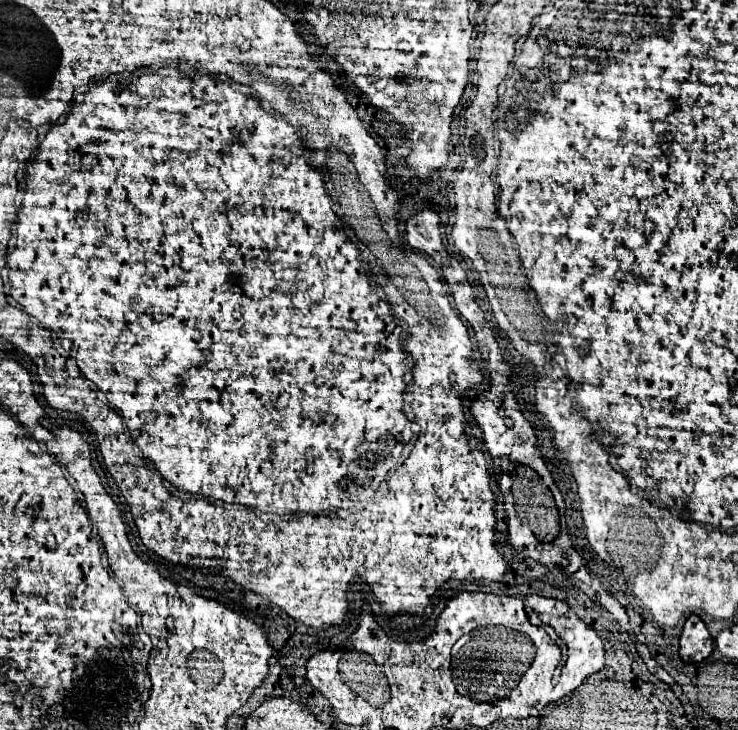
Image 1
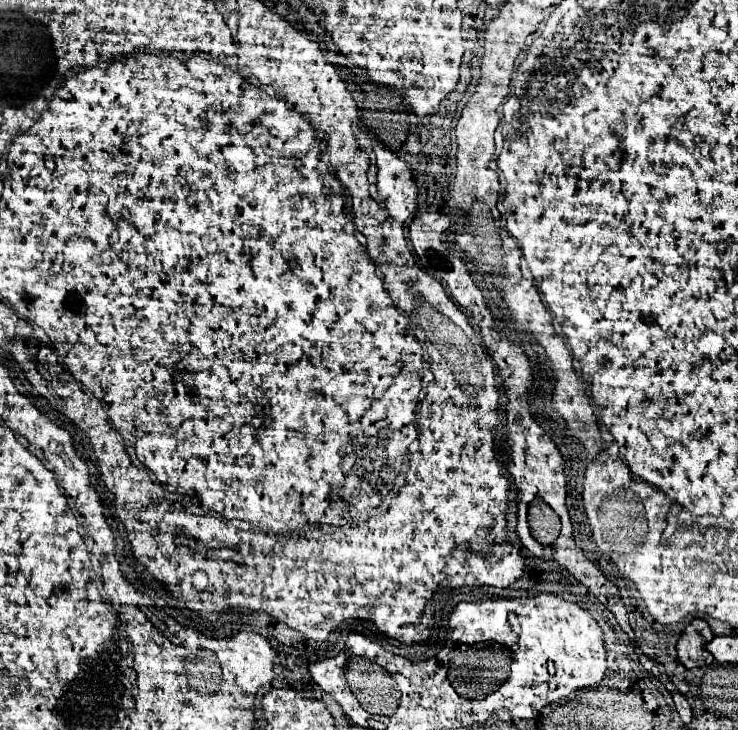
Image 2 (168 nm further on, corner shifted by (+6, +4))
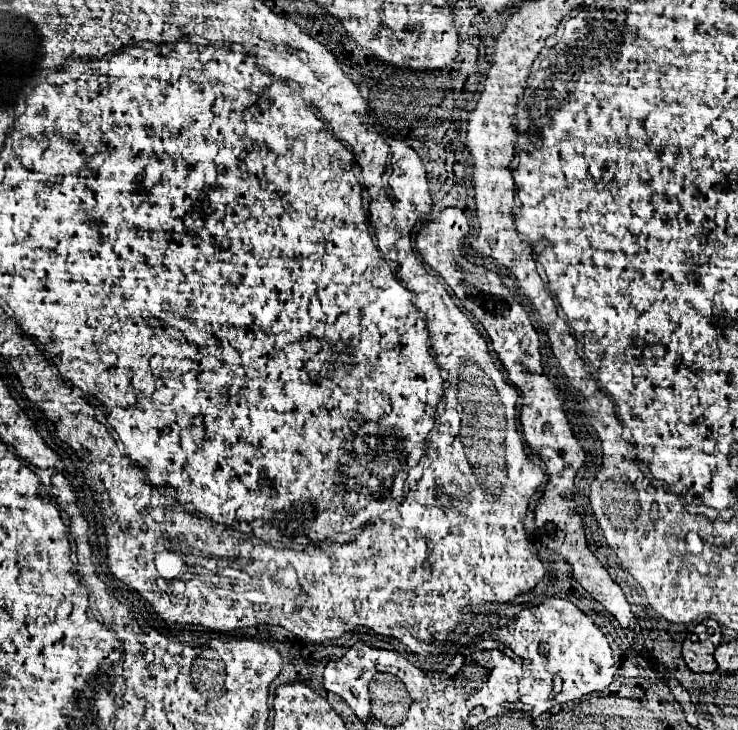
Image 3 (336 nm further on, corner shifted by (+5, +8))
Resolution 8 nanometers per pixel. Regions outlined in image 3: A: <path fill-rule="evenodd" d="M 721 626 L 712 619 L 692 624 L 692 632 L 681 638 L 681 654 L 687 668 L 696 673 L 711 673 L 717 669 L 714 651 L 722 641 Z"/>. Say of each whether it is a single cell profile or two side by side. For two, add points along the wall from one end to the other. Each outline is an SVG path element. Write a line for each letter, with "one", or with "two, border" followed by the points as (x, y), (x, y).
A: one

